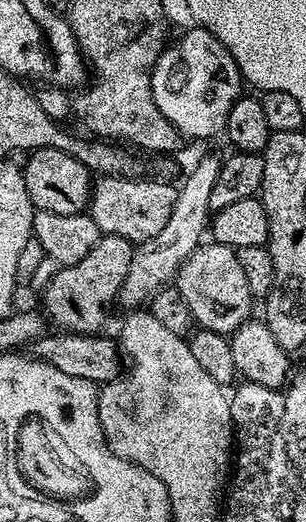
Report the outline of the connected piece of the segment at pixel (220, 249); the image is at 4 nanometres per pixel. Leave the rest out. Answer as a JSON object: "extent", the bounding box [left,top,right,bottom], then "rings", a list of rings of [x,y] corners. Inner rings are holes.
{"extent":[176,241,252,337],"rings":[[[213,241],[203,242],[182,263],[176,286],[180,297],[188,301],[188,309],[192,309],[195,324],[203,331],[215,331],[230,337],[251,318],[252,296],[235,248]]]}

